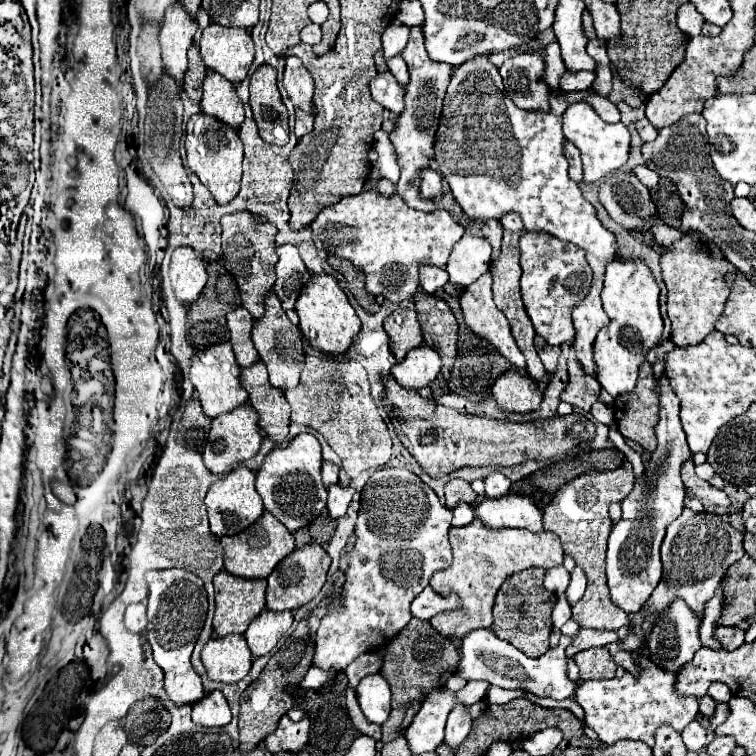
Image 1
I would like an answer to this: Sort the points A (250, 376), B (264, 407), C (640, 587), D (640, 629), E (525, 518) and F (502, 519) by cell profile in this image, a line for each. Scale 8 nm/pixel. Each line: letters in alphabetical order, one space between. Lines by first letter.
A B
C
D
E F

